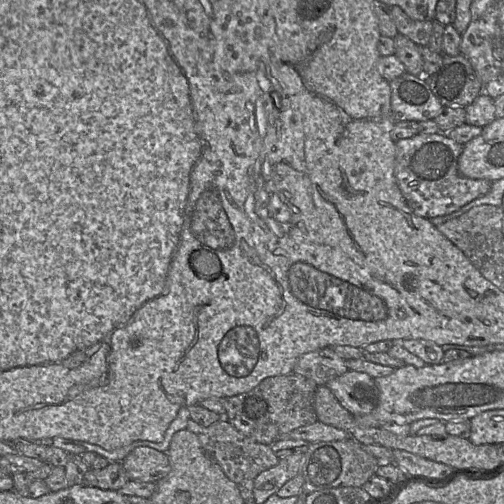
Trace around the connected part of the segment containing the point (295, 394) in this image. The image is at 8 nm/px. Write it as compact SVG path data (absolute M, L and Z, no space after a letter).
M290 373L262 380L252 390L224 399L225 418L240 433L253 441L271 445L291 431L318 421L314 409L317 384L312 379Z

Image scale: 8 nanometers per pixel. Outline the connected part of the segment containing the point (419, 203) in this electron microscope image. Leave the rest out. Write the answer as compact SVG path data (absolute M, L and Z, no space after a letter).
M441 131L434 134L417 133L395 142L394 175L406 203L417 216L428 220L444 216L489 192L492 182L466 178L459 173L458 158L462 149L463 145Z

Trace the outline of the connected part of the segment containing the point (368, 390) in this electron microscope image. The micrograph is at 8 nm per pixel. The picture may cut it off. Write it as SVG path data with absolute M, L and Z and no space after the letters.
M348 370L325 385L353 416L366 415L378 404L379 389L367 373Z

